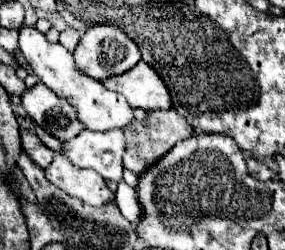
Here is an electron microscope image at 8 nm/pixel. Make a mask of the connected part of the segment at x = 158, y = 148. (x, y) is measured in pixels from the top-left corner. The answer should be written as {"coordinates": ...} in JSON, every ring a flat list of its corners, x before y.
{"coordinates":[[156,110,148,112,148,120,142,124,134,120,126,128,126,152,124,152,124,166,134,174,144,174,152,164,156,164,176,142,186,140,194,134,192,126,182,118,176,110]]}

